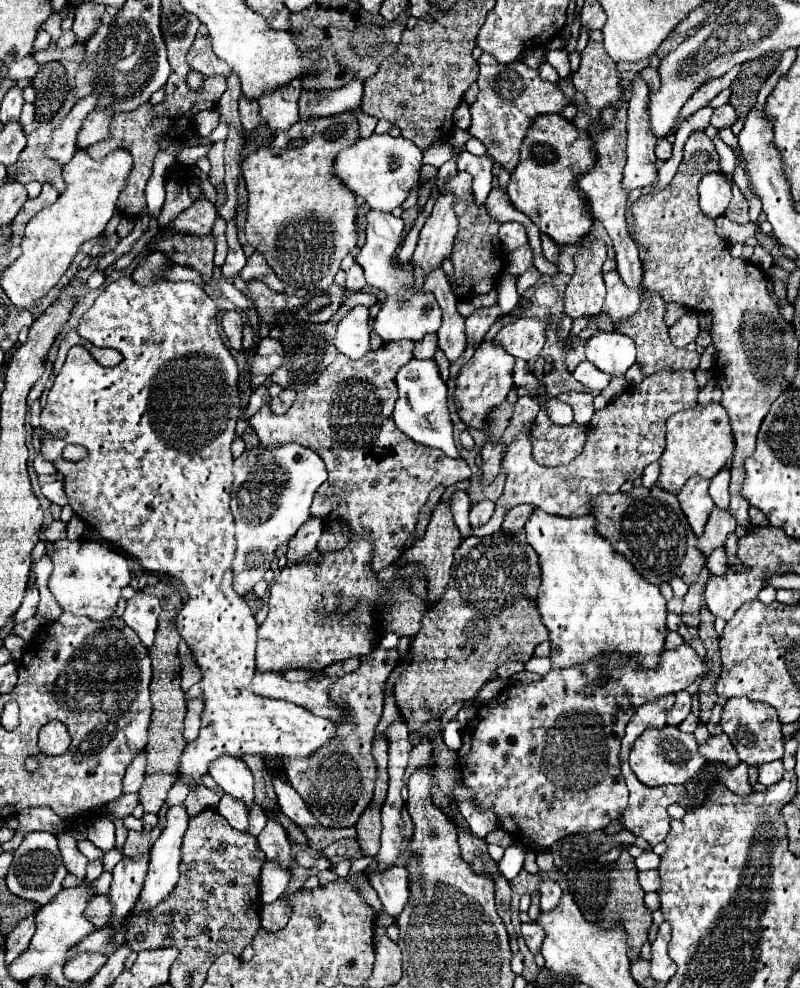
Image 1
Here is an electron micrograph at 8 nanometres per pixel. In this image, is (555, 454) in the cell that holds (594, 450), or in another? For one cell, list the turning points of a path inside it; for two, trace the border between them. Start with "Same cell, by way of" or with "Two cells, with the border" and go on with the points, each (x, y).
Two cells, with the border (531, 424), (532, 456), (539, 465), (544, 465), (545, 467), (569, 464), (573, 459), (576, 459), (582, 453), (585, 446), (588, 435), (587, 427)

